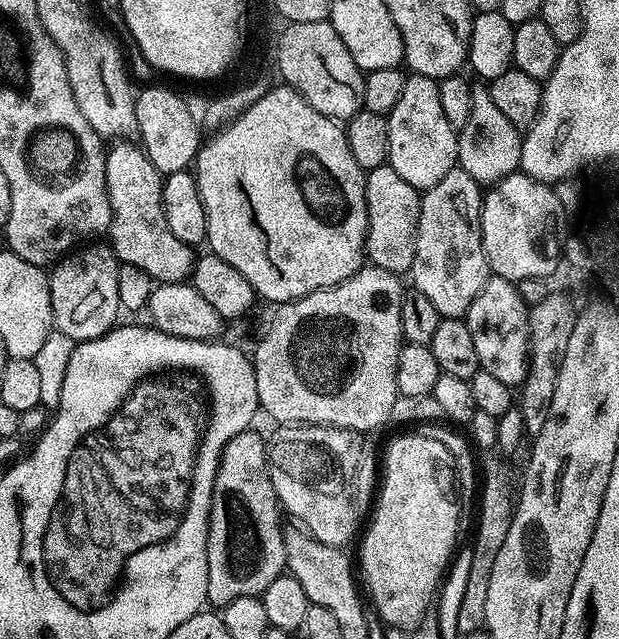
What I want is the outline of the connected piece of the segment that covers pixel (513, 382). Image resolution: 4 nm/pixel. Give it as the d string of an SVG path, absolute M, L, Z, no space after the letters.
M490 276L464 317L475 340L481 369L512 388L520 387L529 371L529 306L517 290L506 278Z

